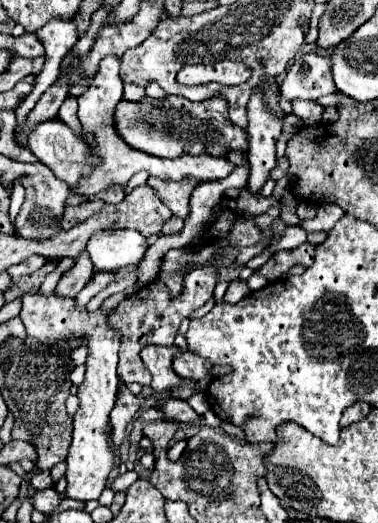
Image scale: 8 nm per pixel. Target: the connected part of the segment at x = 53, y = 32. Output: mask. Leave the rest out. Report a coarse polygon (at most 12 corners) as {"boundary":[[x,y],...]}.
{"boundary":[[52,18],[36,36],[48,54],[32,94],[16,112],[18,128],[52,86],[64,54],[80,38],[74,18]]}

